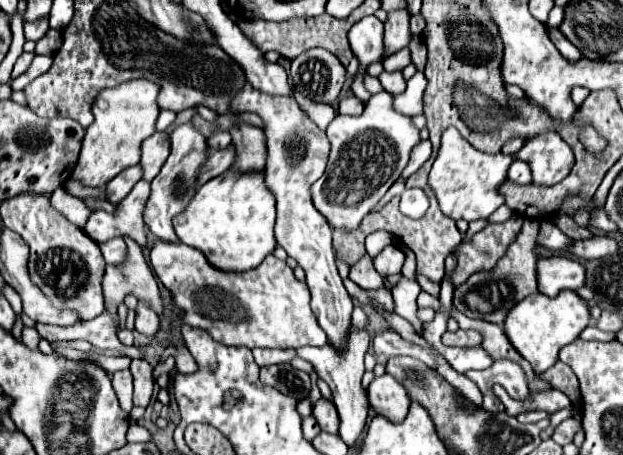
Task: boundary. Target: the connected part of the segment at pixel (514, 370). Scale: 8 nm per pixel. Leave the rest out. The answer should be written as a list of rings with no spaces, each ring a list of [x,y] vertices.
[[[507,358],[495,360],[491,368],[487,370],[467,370],[467,378],[471,378],[475,384],[479,384],[479,390],[483,392],[483,408],[487,412],[495,412],[495,396],[491,396],[489,388],[491,384],[501,384],[509,394],[511,390],[529,390],[527,388],[527,376],[523,368]]]

